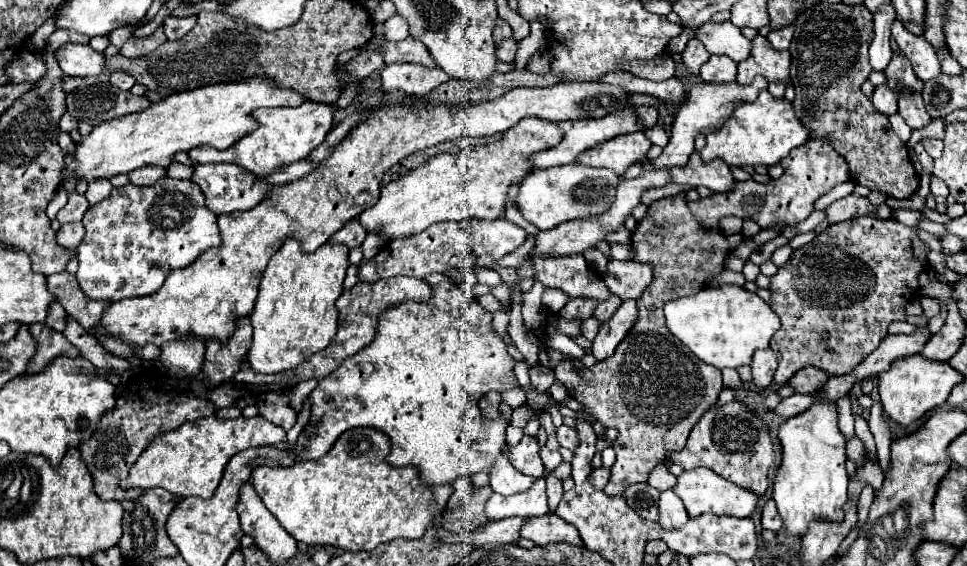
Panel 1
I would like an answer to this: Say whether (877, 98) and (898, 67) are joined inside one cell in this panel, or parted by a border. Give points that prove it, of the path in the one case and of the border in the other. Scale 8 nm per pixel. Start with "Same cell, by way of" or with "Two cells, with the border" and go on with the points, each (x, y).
Two cells, with the border (885, 84), (890, 89), (892, 89), (892, 91), (894, 91), (894, 93), (896, 93), (897, 95), (897, 112)

